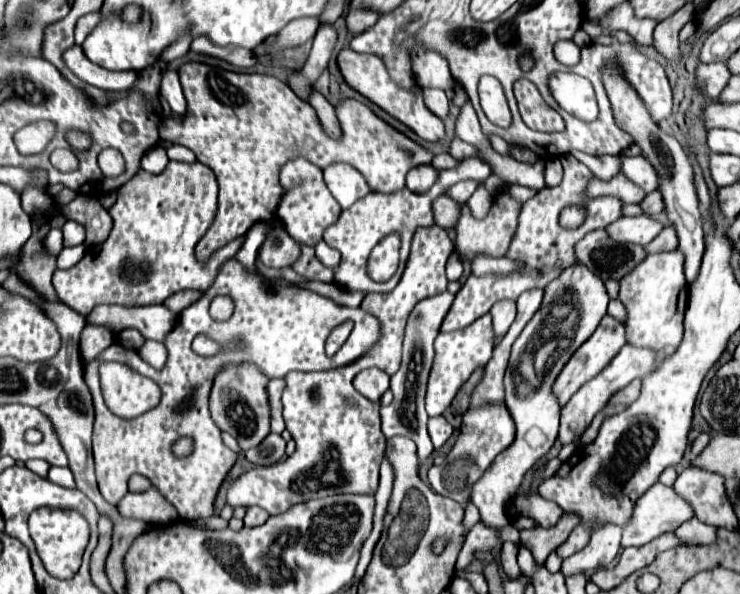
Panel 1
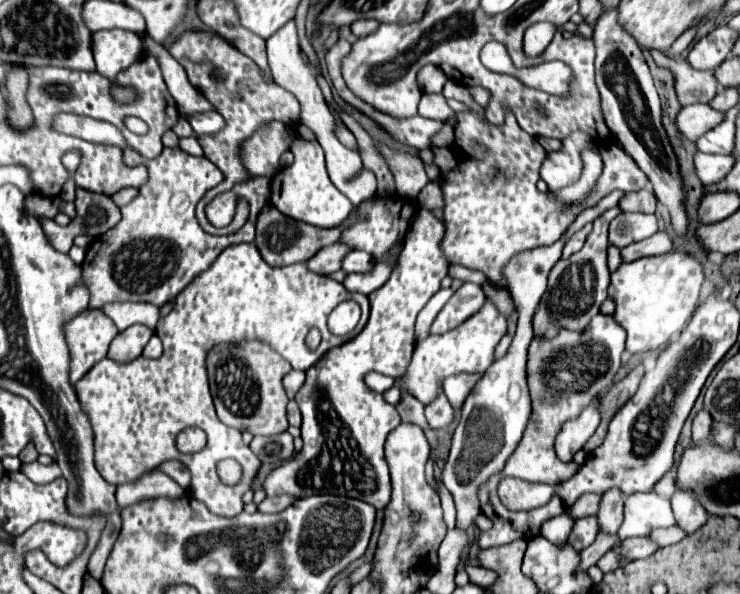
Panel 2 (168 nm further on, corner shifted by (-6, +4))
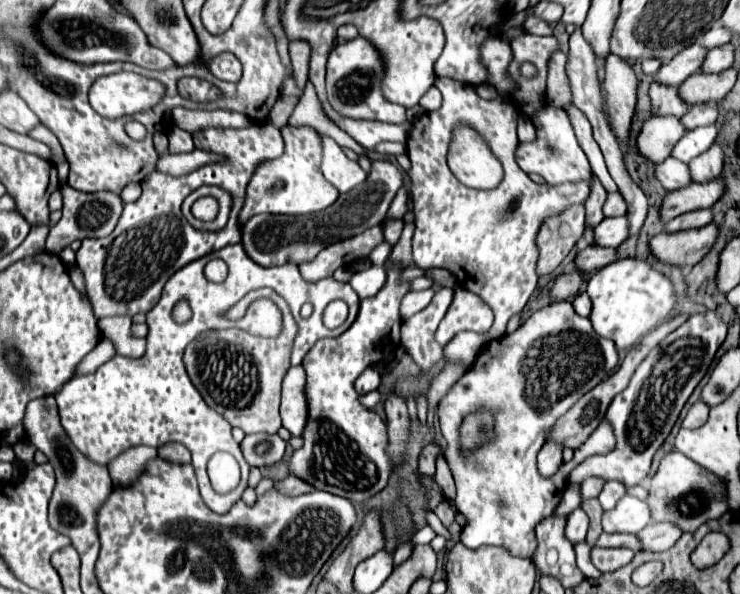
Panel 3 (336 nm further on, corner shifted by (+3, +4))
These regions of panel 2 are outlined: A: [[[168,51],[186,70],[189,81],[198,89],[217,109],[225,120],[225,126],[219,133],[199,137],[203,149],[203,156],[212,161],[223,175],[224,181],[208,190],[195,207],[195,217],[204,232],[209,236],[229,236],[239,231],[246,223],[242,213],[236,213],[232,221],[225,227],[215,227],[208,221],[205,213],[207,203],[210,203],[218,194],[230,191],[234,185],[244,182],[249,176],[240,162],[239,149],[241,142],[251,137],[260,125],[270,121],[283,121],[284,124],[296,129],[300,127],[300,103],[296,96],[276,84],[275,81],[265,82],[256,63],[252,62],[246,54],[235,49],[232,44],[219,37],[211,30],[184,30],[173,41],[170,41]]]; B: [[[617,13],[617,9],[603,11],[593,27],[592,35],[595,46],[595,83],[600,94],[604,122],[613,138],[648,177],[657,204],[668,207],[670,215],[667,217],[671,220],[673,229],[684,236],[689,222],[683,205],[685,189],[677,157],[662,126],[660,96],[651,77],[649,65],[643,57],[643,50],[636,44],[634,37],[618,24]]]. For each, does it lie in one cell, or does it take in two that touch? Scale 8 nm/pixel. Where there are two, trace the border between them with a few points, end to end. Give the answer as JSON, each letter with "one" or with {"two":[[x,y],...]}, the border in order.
{"A":"one","B":"one"}

